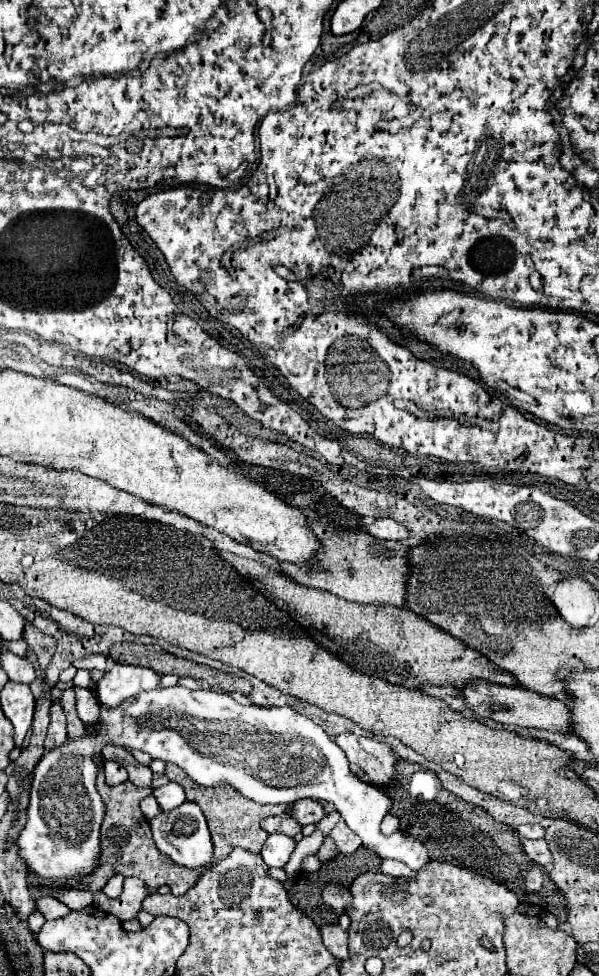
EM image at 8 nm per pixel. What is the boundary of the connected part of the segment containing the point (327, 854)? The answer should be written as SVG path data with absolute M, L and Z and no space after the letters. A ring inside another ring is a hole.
M327 835L325 839L323 839L323 845L321 845L321 849L317 851L317 859L321 861L321 863L325 863L325 861L331 861L331 859L335 859L339 855L339 849L337 849L337 843Z

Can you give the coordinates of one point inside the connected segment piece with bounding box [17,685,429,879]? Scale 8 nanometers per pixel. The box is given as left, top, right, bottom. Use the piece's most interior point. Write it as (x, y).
(274, 755)

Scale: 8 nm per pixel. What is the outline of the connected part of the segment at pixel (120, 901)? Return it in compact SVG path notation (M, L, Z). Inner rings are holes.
M127 877L125 885L123 885L123 893L117 899L105 899L103 891L97 891L93 895L93 905L105 913L117 915L121 921L131 919L139 913L141 903L145 901L145 897L153 893L153 889L149 889L141 879L137 877Z

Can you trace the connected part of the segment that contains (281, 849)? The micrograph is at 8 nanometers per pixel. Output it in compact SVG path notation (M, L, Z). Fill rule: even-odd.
M269 835L263 849L261 849L261 857L267 863L267 867L283 867L289 861L293 849L295 849L293 837Z

